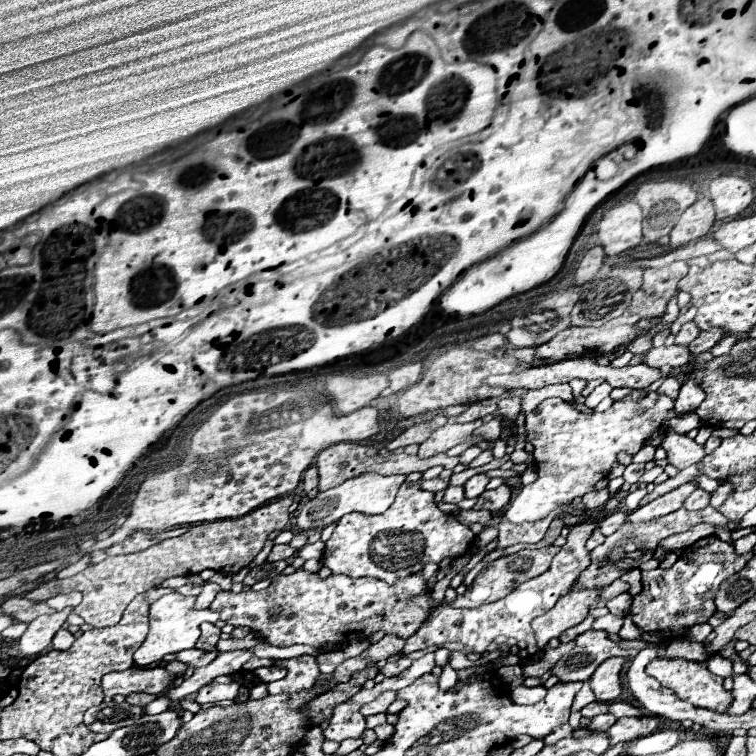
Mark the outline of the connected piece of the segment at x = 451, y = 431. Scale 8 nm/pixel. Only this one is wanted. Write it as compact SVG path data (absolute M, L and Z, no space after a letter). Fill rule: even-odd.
M473 421L473 423L465 423L465 425L461 425L461 423L447 423L441 429L433 431L433 435L425 443L419 445L419 453L417 455L423 459L423 457L433 457L437 453L445 453L451 447L455 447L457 443L463 443L463 441L471 439L473 431L477 427L481 427L481 423L483 421Z

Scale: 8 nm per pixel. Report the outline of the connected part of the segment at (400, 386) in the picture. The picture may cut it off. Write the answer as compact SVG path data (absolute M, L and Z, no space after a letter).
M407 363L407 365L403 365L403 367L393 369L393 371L389 373L389 381L391 381L391 383L389 383L389 387L383 391L383 395L387 397L387 395L399 393L399 391L411 387L411 385L419 379L421 369L423 369L421 363Z

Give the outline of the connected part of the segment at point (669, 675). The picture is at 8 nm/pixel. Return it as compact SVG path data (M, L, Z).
M653 659L647 665L647 673L655 677L661 685L673 689L675 695L681 697L683 701L695 703L699 707L713 709L713 711L727 711L729 705L733 703L733 693L723 687L723 677L713 675L703 663L685 661L685 659Z

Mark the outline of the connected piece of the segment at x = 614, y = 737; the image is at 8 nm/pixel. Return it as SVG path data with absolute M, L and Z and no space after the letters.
M621 717L617 719L617 723L613 727L607 729L609 735L609 745L617 745L617 743L629 743L635 739L641 739L645 735L651 735L657 727L659 727L661 719L657 717Z

